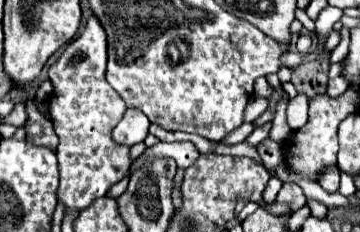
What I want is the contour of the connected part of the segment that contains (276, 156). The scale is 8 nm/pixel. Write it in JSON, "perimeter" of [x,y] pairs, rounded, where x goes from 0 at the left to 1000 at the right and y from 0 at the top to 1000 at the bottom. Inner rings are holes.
{"perimeter":[[[739,595],[728,621],[711,629],[711,647],[717,647],[717,664],[722,664],[722,681],[728,681],[739,733],[744,733],[756,759],[767,759],[767,724],[783,707],[783,664],[789,664],[783,621],[767,621],[767,612],[756,612],[750,595]]]}

